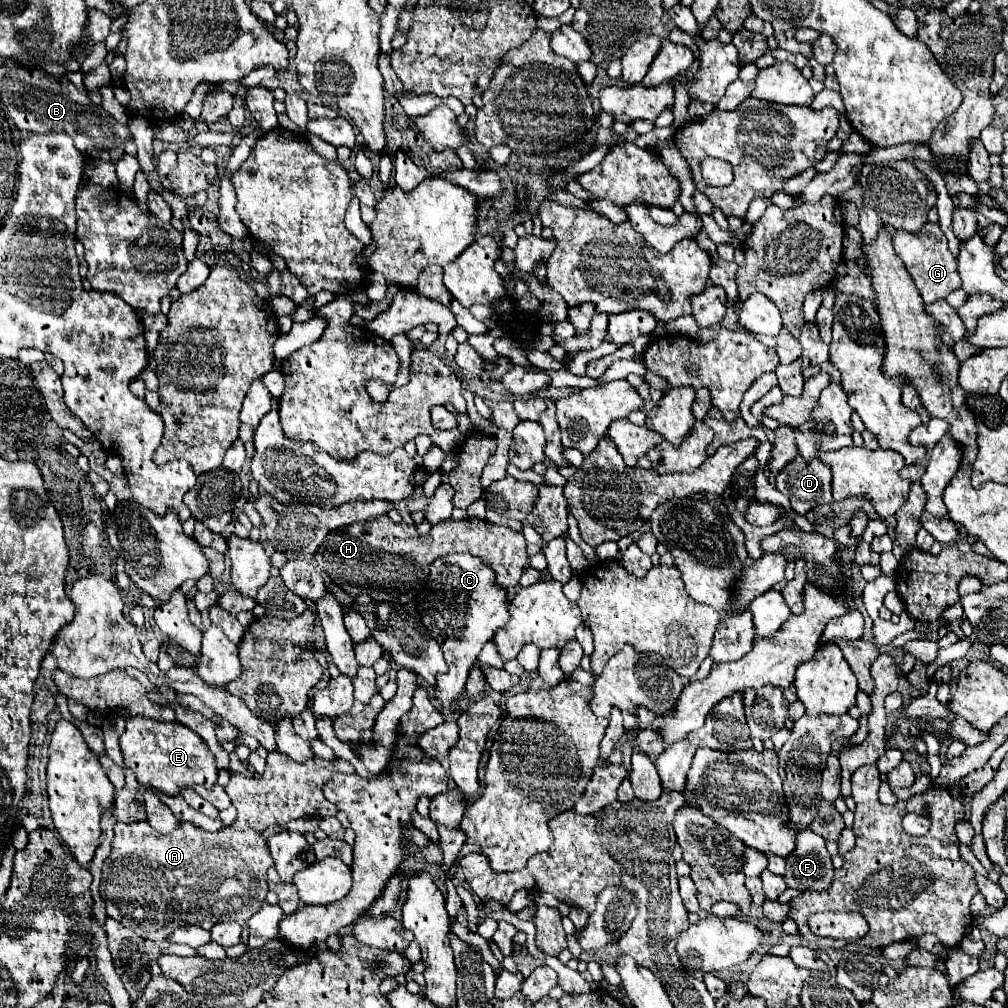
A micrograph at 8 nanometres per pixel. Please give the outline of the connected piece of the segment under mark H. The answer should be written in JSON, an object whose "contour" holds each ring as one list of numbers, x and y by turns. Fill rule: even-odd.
{"contour":[[386,515,330,531,316,551,316,563,340,589,352,597,368,593,372,599,382,603,406,605,414,599,418,589,422,589,430,563,442,555,448,555,450,551,470,553,490,561,492,569,498,573,498,583,504,589,518,585,522,571,528,567,524,535,512,531,510,527,468,517,462,521,440,521,432,525,430,533,420,535,416,525,408,525,404,521,392,523]]}

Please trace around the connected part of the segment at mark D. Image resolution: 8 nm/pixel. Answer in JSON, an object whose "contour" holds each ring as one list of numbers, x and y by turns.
{"contour":[[800,455,776,475,776,489,790,499,792,509,800,515,818,505,832,503,830,483,832,473,828,465,820,459,804,461]]}

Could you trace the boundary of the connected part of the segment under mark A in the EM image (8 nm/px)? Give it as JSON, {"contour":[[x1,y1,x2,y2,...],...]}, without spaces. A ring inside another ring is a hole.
{"contour":[[272,751,268,753,260,781,232,773,226,793,238,817,220,833,204,833,204,849,200,849,200,827,188,821,180,821,170,835,160,835,146,821,116,823,112,853,104,861,100,883,108,917,118,919,138,937,152,941,166,939,186,923,204,929,222,921,246,923,264,903,268,893,266,871,274,865,262,831,282,821,330,815,330,801,322,795,322,785,334,771,354,773,354,767,346,759,310,759,296,763]]}

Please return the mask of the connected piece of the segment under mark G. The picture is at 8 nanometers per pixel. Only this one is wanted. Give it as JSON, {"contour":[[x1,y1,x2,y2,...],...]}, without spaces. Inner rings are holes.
{"contour":[[938,222,926,223,918,233,898,229,892,235,892,243,894,243,894,249,896,249,898,257,904,261,906,271,914,279,914,283,916,283,916,287,918,287,926,305,934,303,938,299,946,299,948,293,952,293,954,289,960,287,962,281,958,277,958,261,950,253,948,240,946,240]]}

